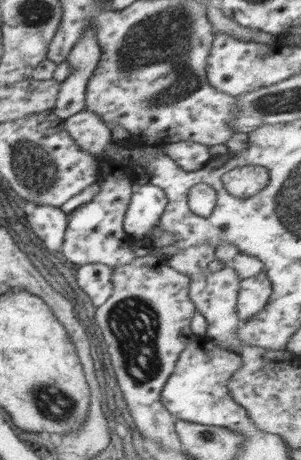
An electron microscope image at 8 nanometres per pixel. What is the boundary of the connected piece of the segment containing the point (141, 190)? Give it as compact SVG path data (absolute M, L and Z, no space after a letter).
M151 181L145 185L135 185L124 216L126 234L133 239L148 239L151 227L159 224L167 203L168 198L161 187Z

